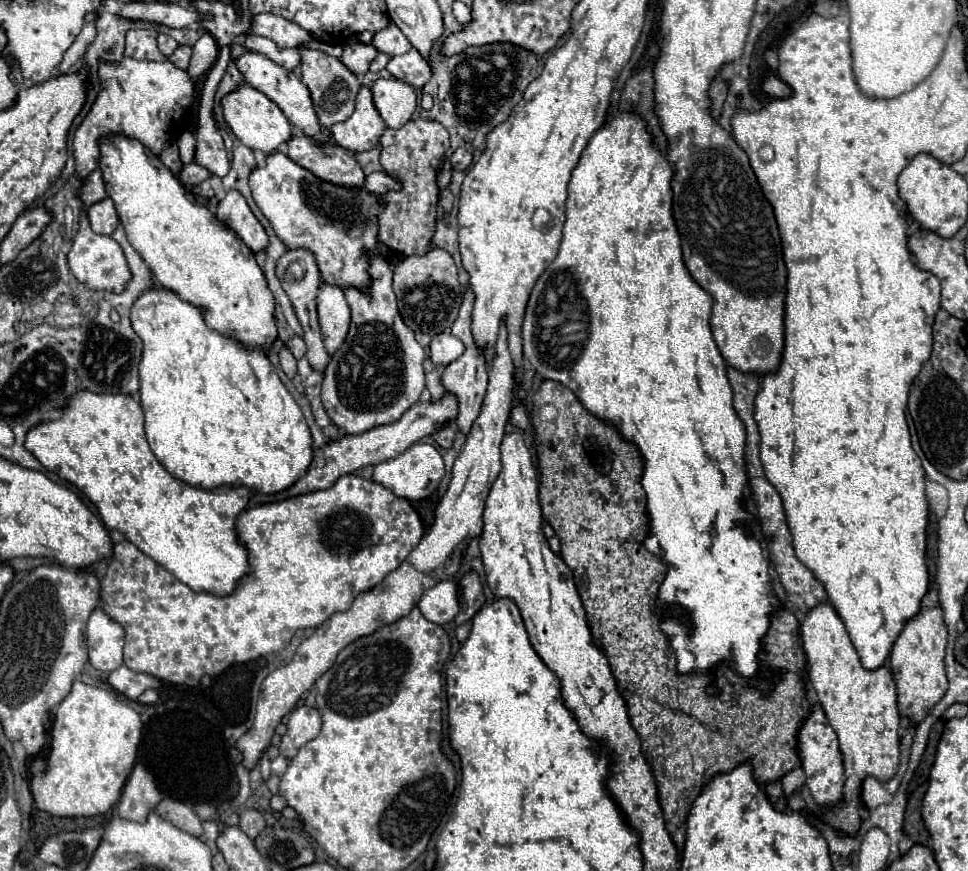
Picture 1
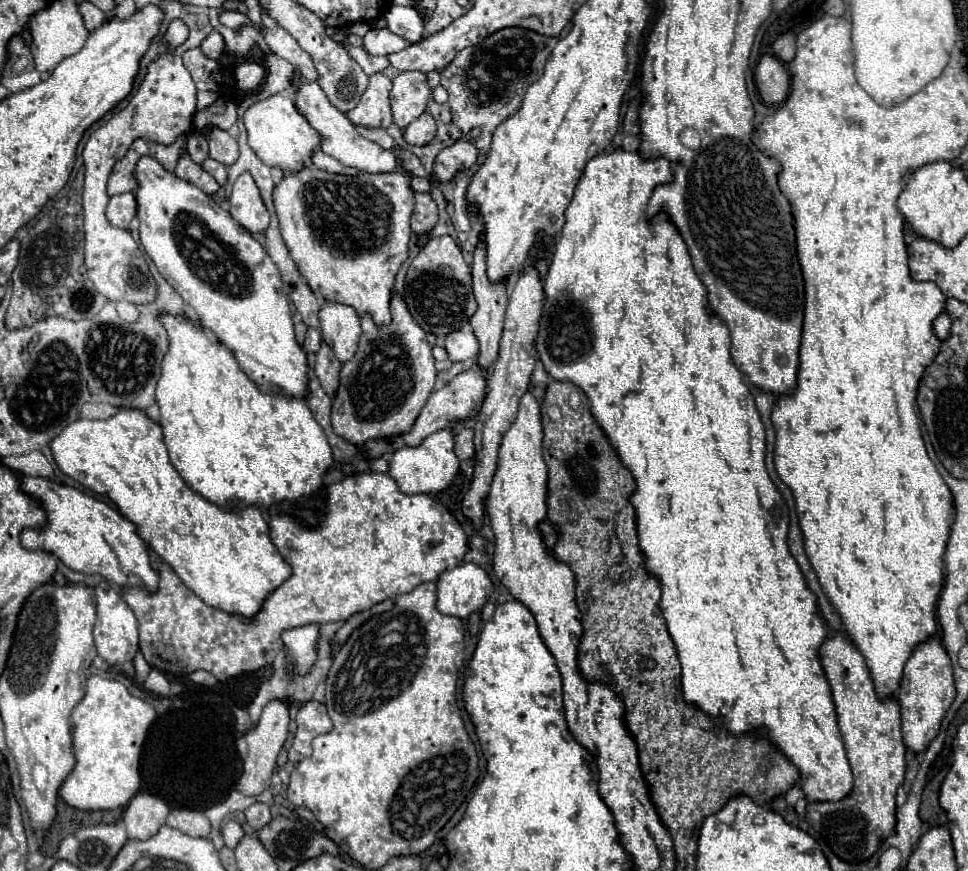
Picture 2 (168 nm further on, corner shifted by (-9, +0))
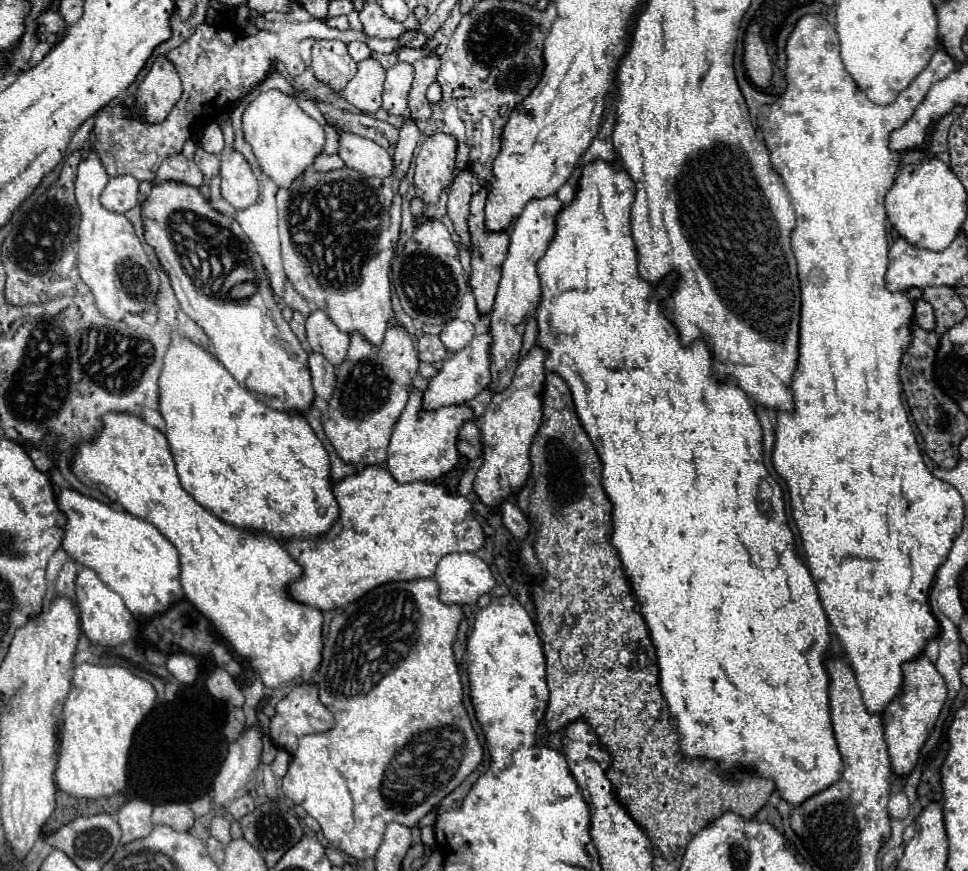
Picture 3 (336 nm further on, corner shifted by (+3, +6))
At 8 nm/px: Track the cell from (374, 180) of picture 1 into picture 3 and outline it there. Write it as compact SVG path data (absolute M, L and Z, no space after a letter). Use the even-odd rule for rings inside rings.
M432 134L416 154L414 188L424 202L436 202L440 192L450 186L458 142L450 134Z

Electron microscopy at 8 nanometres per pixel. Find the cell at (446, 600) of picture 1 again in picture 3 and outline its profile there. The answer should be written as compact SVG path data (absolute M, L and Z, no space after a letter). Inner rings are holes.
M468 552L444 556L438 562L434 580L440 586L440 602L462 606L476 604L476 600L496 584L488 564Z

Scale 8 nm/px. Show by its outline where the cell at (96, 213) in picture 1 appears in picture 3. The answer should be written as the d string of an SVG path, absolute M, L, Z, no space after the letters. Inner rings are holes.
M128 174L110 178L108 186L100 196L100 204L116 214L128 212L138 204L138 180Z

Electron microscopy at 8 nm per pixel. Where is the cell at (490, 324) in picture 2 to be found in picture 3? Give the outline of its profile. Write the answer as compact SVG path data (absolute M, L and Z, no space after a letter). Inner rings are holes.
M480 188L478 194L472 196L472 202L470 202L470 216L468 216L468 230L470 230L470 256L472 256L472 272L470 272L470 288L472 288L472 296L476 298L476 306L478 306L478 312L482 316L490 314L492 310L492 304L494 304L494 294L496 294L496 288L498 288L498 282L500 282L500 268L502 268L502 262L506 258L506 252L508 252L508 234L506 232L486 232L484 230L484 204L486 204L486 194L488 190L486 188Z

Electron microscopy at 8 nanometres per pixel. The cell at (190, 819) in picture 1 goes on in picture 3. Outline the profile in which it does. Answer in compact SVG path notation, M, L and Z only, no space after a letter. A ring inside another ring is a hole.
M180 802L160 804L154 808L152 822L154 824L166 824L166 826L180 830L180 832L188 832L194 826L194 814L188 808L188 804L180 804Z

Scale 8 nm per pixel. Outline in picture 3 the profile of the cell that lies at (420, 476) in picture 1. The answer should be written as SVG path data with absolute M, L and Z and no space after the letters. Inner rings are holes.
M412 390L400 420L392 430L386 466L398 484L416 482L416 480L432 482L444 476L446 472L450 472L458 462L458 450L456 450L458 428L466 420L472 420L472 410L468 406L444 406L438 408L436 412L422 412L420 400L422 394Z

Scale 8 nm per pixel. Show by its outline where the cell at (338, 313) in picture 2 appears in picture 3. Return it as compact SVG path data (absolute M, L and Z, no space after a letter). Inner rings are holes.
M316 310L306 320L308 344L314 352L322 354L330 364L338 366L348 350L348 334L338 330L338 326L328 318L326 312Z

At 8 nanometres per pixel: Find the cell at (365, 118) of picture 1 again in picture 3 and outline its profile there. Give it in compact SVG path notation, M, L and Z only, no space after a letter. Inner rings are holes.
M368 58L358 64L358 72L348 82L342 96L360 112L376 114L382 104L382 86L384 86L384 68L380 66L378 60Z

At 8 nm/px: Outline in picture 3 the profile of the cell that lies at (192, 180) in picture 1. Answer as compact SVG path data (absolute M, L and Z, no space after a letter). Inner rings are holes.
M198 148L198 150L196 150L196 154L194 154L194 162L198 164L198 168L202 170L202 174L204 174L206 178L216 176L216 174L218 174L218 170L220 170L220 162L218 162L218 158L216 158L214 154L204 152L202 148Z

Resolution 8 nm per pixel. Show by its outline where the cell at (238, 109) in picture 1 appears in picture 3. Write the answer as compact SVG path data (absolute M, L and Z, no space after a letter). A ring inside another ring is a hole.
M268 90L260 94L242 114L244 140L252 146L262 172L266 172L276 186L288 188L292 180L302 174L324 146L324 128L312 120L292 96L280 90Z

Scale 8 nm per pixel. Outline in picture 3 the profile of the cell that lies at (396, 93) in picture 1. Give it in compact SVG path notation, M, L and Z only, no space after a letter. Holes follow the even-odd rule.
M398 62L396 66L388 68L386 82L384 82L384 94L382 94L382 108L388 114L404 116L408 112L408 94L414 80L414 66L406 62Z

